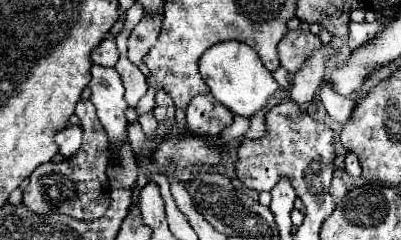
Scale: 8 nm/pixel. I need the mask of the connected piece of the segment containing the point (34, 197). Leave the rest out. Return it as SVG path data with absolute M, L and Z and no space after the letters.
M89 99L77 103L75 115L83 127L83 145L75 157L59 163L43 163L31 173L31 181L23 191L23 205L33 213L65 213L73 219L93 221L99 219L109 207L109 181L105 179L107 165L107 135L95 115L95 107Z

